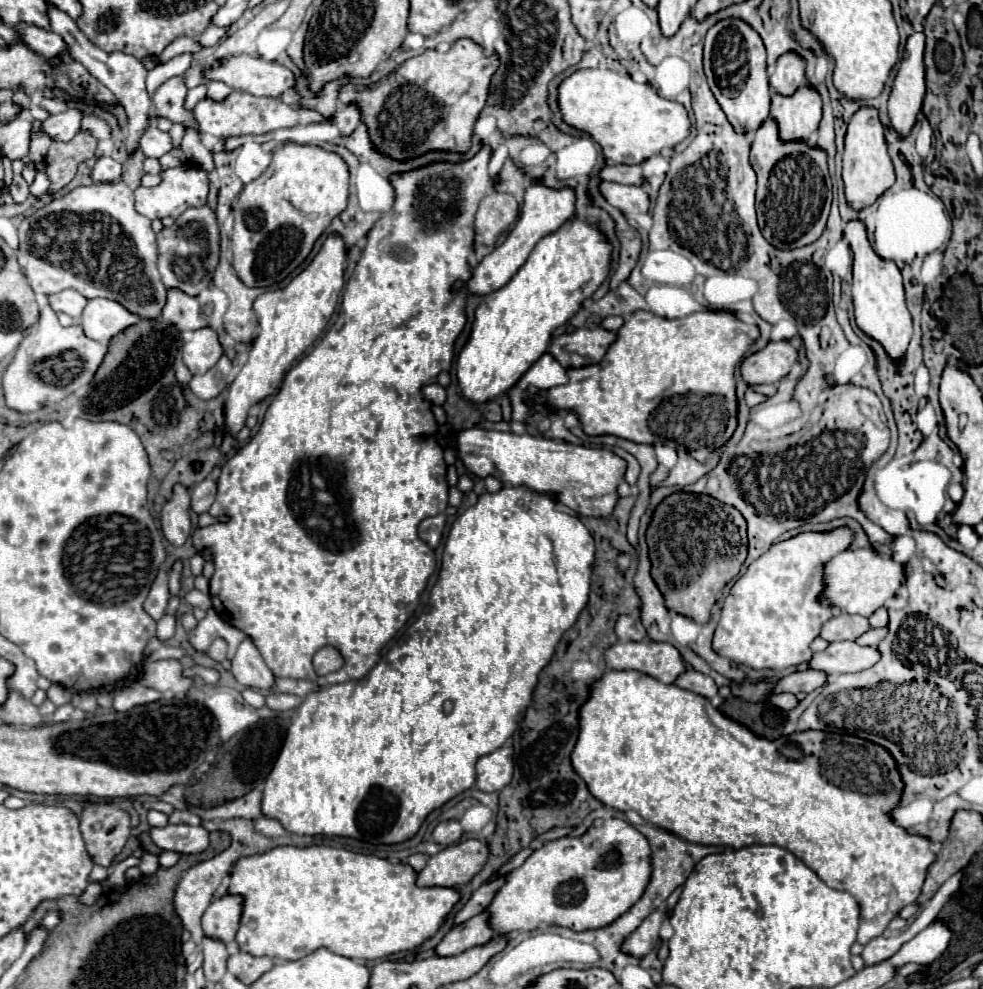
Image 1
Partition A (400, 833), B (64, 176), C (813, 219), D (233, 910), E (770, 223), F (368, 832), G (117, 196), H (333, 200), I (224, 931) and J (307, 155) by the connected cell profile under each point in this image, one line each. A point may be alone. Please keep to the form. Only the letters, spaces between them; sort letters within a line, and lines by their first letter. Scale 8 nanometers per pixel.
A F
B
C E
D I
G
H J

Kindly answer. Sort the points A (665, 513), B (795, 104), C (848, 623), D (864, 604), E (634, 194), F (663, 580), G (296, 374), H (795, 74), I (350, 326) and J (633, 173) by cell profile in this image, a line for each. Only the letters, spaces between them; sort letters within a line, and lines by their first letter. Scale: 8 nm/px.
A F
B
C
D
E
G I
H
J

